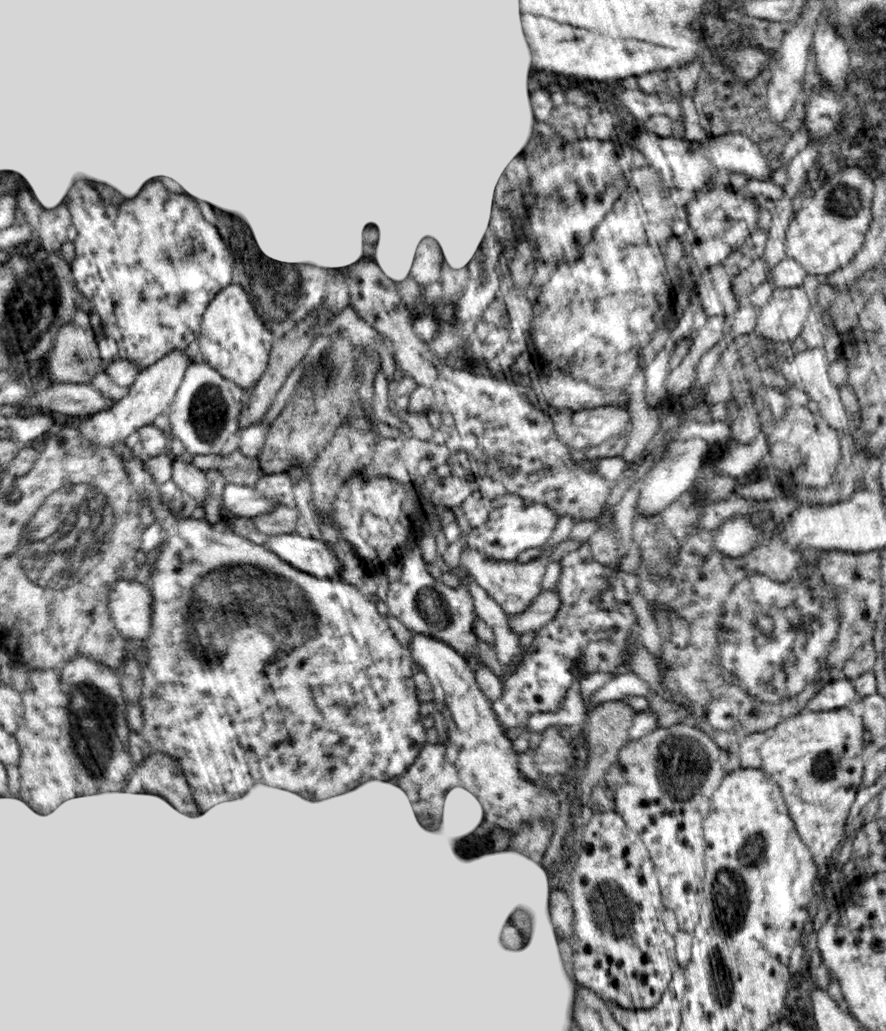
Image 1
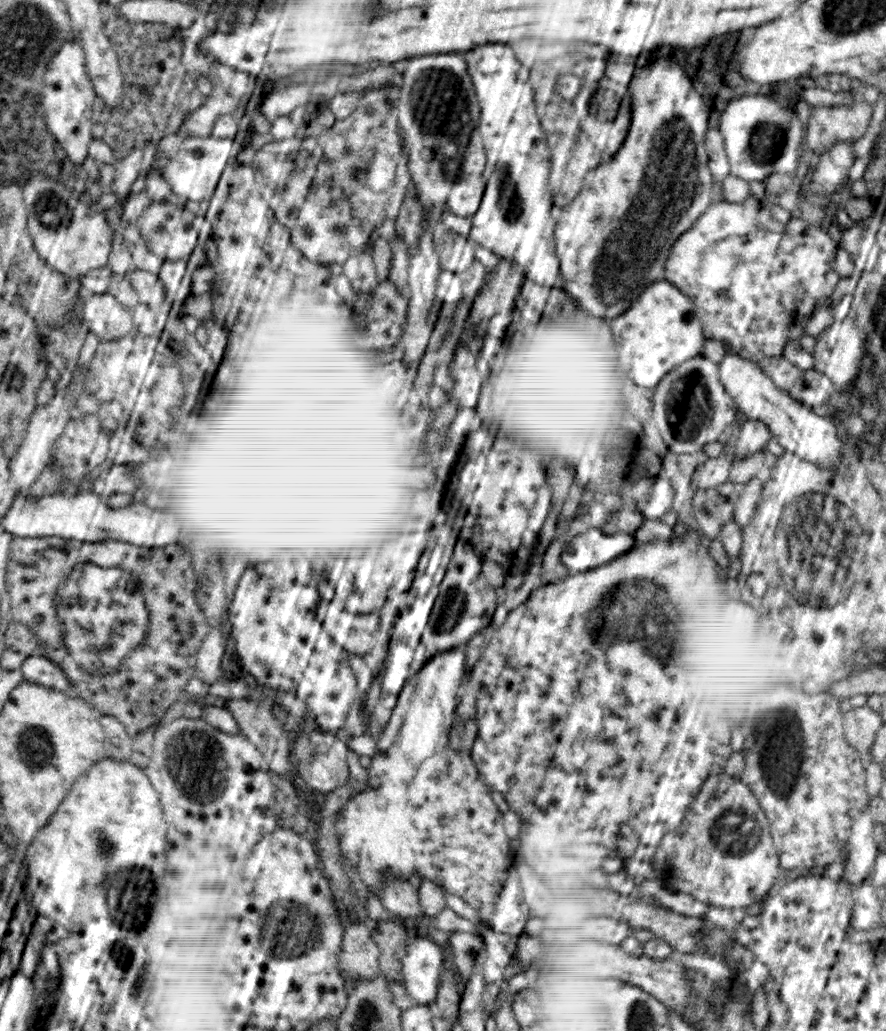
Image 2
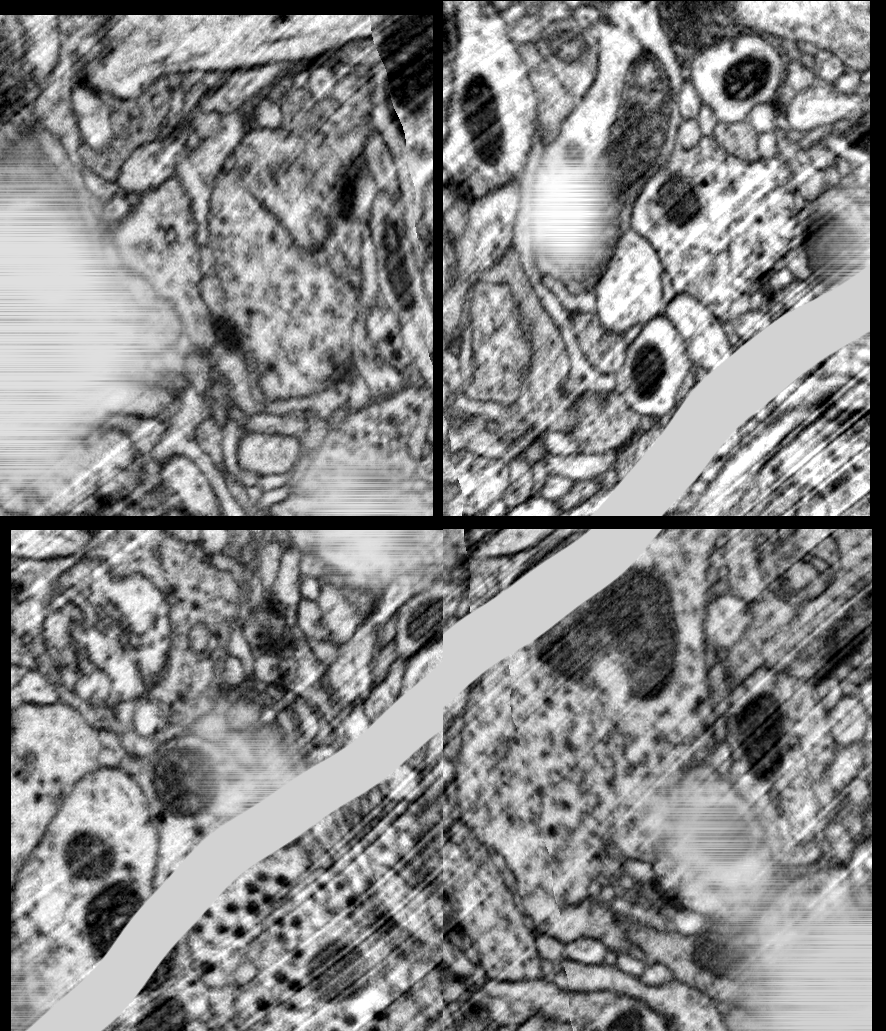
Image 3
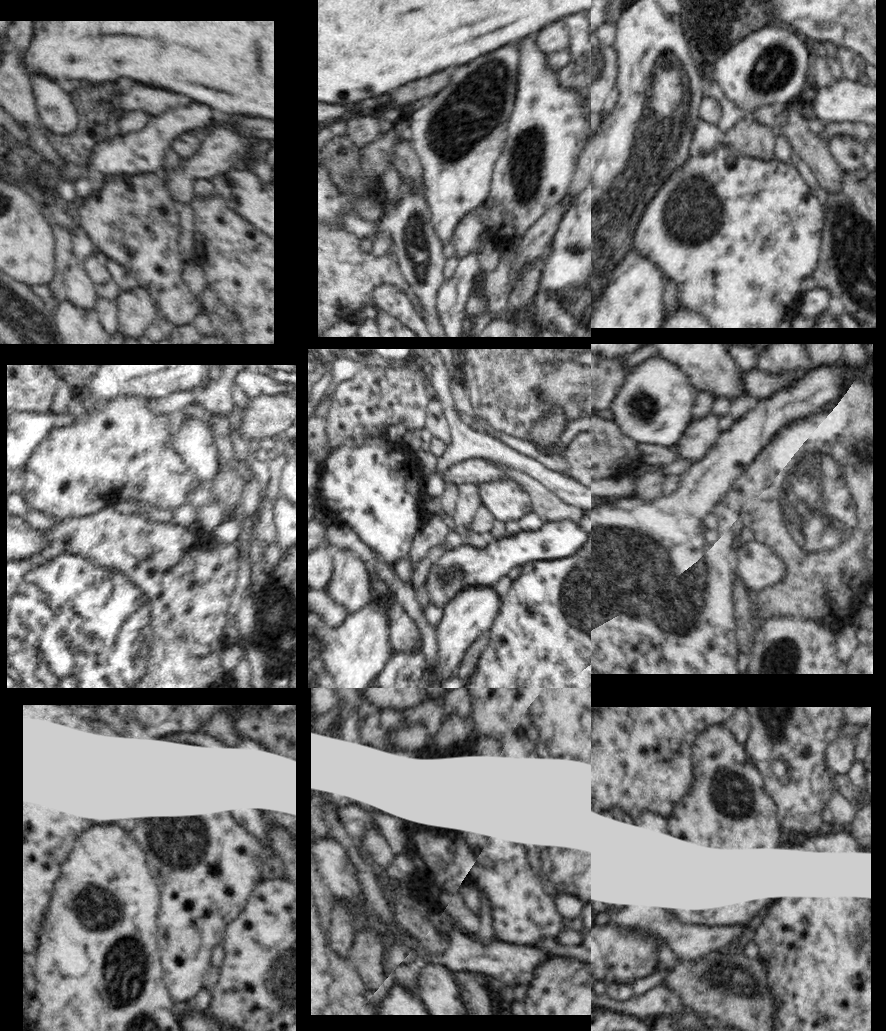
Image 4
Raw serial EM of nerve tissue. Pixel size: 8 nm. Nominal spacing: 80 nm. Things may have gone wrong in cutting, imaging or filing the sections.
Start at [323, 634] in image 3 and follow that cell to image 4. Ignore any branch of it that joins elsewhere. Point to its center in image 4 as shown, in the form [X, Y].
[316, 567]

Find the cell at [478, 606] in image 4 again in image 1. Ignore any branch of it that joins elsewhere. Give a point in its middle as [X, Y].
[472, 785]

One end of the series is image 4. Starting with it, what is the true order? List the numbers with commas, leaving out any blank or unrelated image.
4, 3, 1, 2

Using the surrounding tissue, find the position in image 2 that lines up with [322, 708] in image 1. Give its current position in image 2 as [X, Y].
[567, 716]

